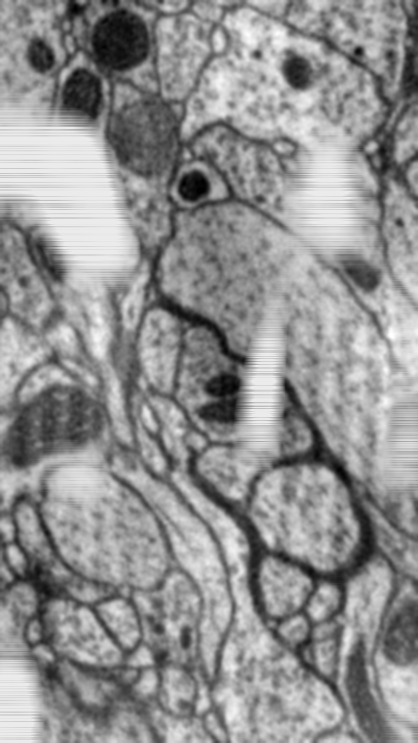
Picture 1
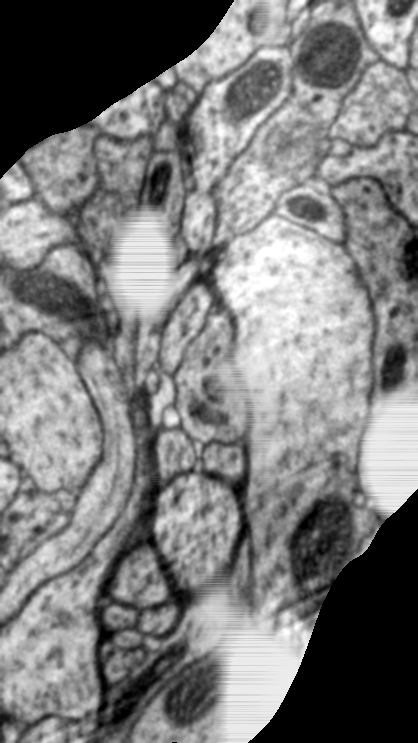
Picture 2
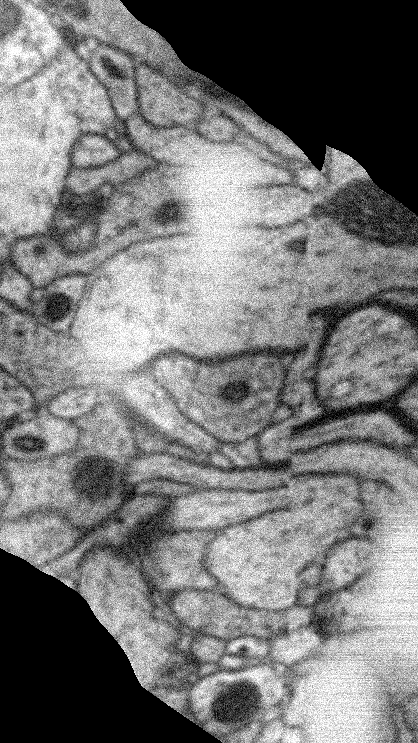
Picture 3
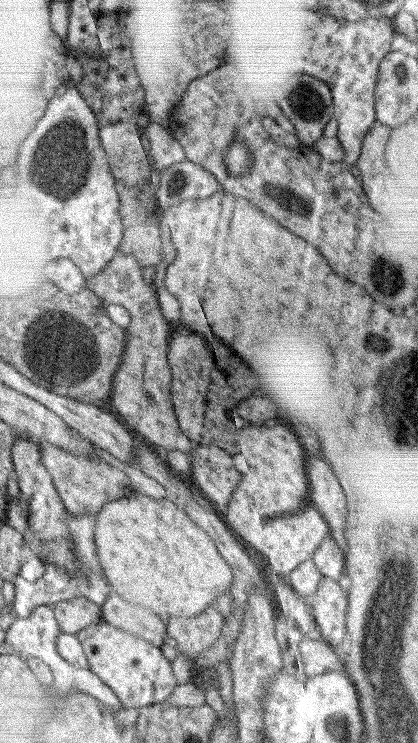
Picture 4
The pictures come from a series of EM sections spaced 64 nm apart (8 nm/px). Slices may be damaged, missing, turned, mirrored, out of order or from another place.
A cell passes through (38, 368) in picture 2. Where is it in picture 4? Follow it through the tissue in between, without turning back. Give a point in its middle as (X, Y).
(150, 552)

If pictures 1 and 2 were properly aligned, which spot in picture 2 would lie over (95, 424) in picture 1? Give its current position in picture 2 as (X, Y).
(96, 337)

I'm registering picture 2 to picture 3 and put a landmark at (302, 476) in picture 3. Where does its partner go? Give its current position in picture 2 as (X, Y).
(103, 451)

